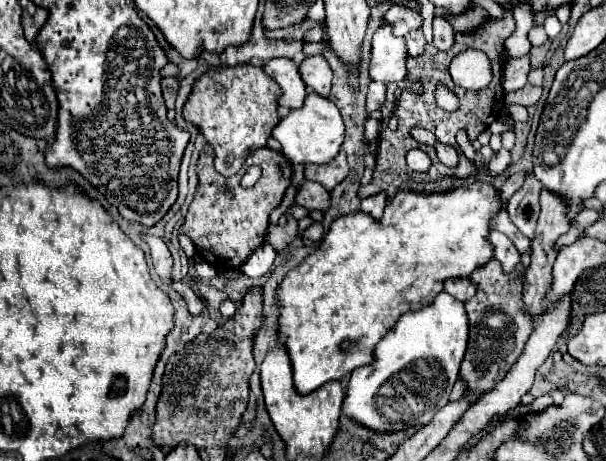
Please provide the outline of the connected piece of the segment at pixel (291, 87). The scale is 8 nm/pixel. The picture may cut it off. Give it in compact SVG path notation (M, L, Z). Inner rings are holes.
M279 57L279 59L267 61L263 69L269 77L273 77L279 83L279 87L283 91L279 97L279 105L287 107L287 109L301 109L307 91L305 91L305 83L303 83L295 63L291 59Z

